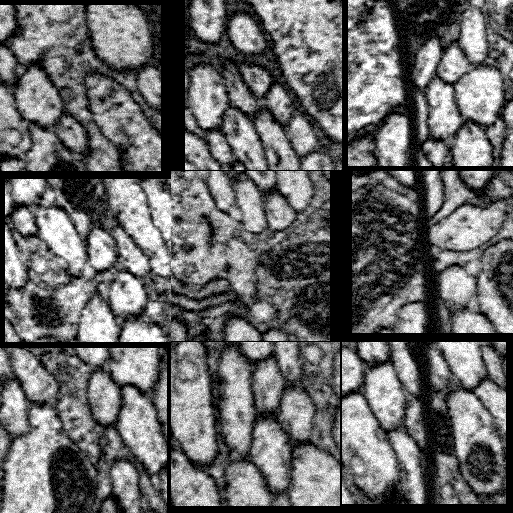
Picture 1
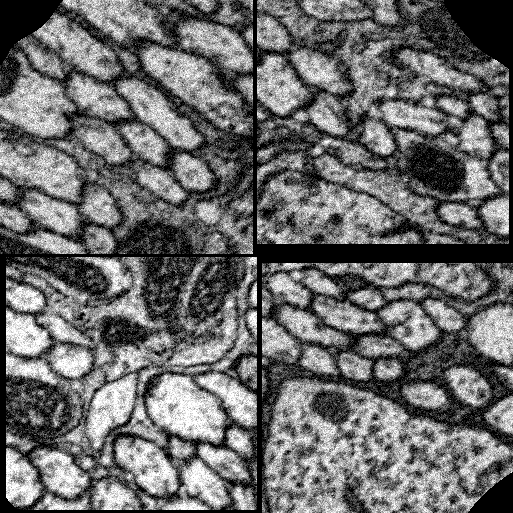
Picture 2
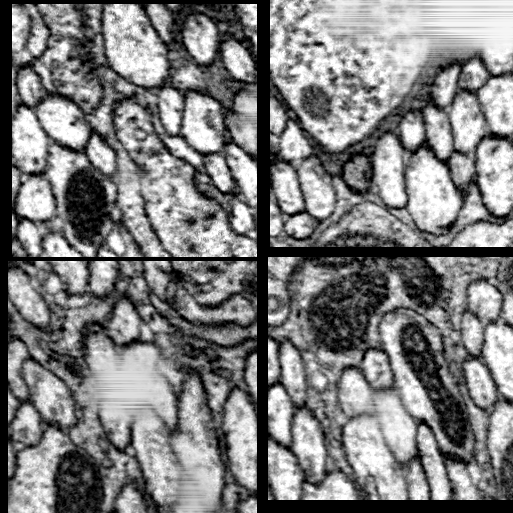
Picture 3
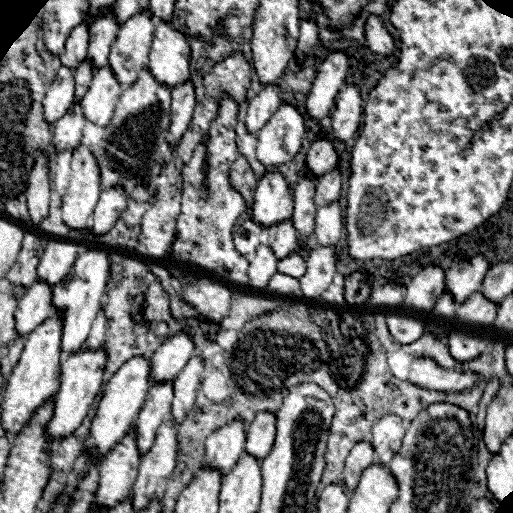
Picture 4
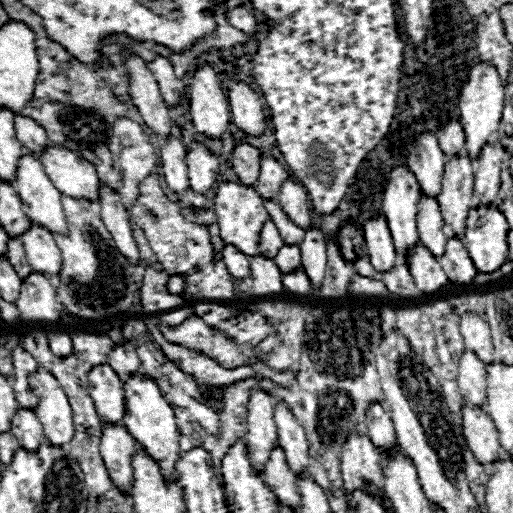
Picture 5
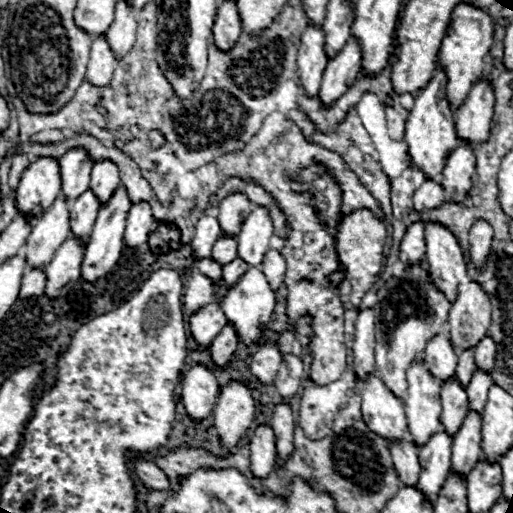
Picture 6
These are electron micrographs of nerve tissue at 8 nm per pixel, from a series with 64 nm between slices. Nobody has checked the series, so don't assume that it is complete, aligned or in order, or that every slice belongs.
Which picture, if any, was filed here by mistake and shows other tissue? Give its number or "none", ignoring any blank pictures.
none

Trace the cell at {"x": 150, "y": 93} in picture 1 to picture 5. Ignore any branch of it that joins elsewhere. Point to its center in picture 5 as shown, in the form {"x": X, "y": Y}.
{"x": 175, "y": 158}

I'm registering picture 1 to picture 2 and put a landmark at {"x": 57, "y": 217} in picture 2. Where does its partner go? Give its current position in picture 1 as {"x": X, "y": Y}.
{"x": 388, "y": 403}

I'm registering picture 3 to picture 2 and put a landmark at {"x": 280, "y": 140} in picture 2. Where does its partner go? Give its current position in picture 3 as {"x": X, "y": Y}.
{"x": 174, "y": 319}

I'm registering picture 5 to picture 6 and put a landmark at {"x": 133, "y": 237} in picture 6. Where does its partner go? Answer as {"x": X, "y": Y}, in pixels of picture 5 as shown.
{"x": 378, "y": 238}

